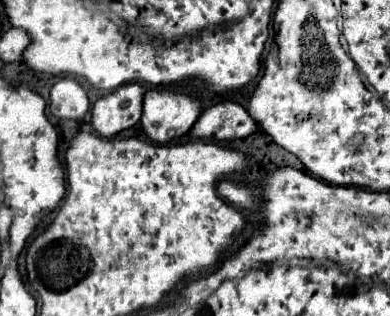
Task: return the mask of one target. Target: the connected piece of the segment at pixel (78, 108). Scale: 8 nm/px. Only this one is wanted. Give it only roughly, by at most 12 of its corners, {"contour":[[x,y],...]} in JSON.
{"contour":[[75,79],[51,87],[51,113],[81,119],[89,111],[85,89]]}

